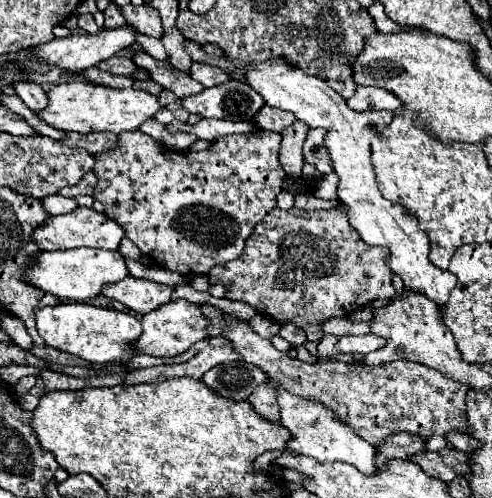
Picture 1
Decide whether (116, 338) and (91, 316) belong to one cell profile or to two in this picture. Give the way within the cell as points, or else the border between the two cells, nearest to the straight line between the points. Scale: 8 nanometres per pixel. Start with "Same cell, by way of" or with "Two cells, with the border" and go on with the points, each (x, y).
Same cell, by way of (108, 322)

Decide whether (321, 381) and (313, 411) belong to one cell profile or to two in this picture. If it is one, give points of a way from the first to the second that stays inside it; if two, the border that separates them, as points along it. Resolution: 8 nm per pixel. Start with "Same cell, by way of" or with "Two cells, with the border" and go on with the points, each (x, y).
Two cells, with the border (269, 380), (279, 382), (288, 392), (296, 396), (324, 403), (336, 413), (336, 416), (342, 422), (349, 424), (350, 428), (362, 437)

